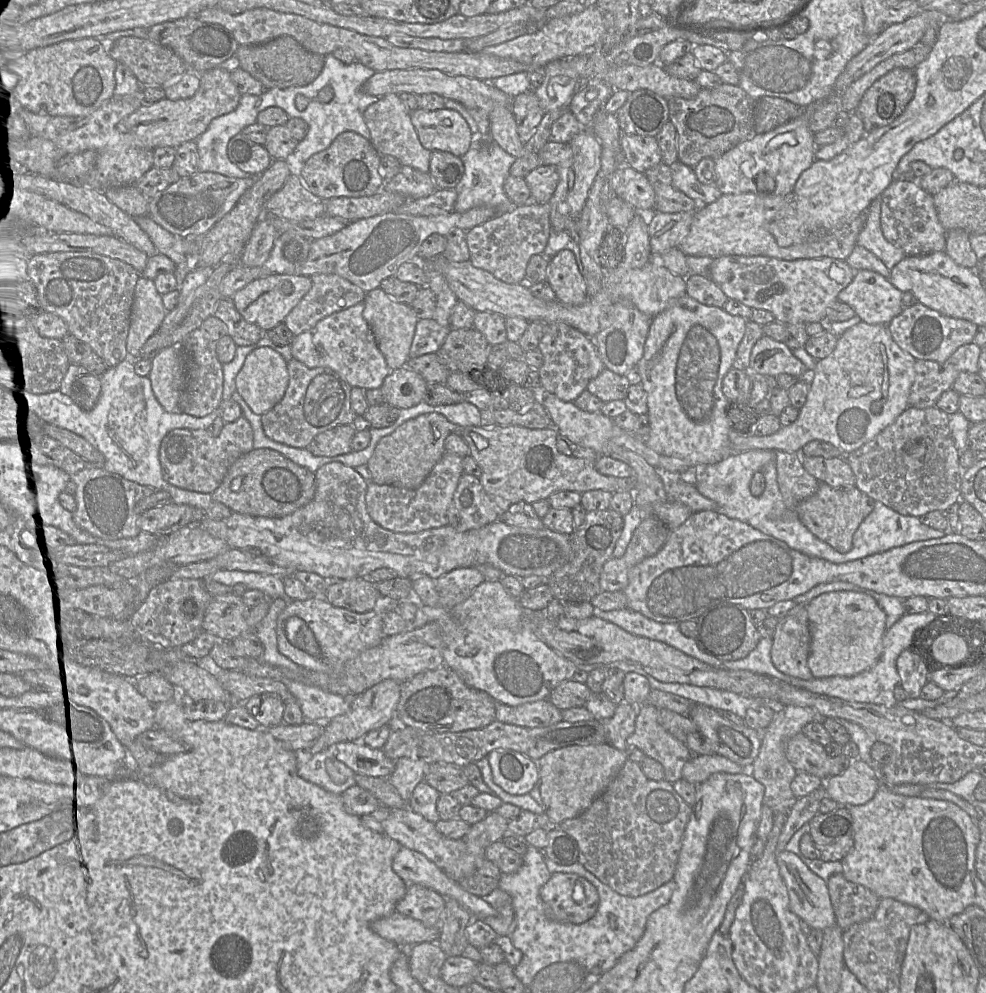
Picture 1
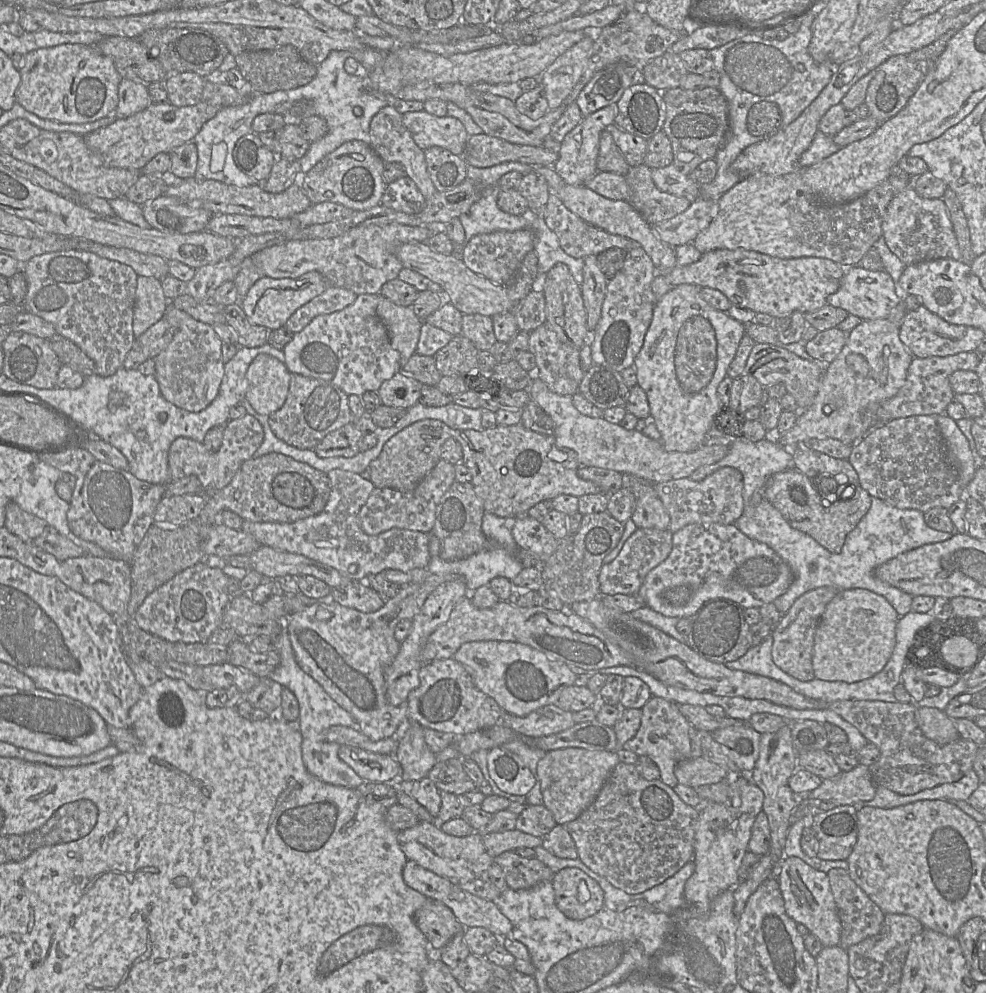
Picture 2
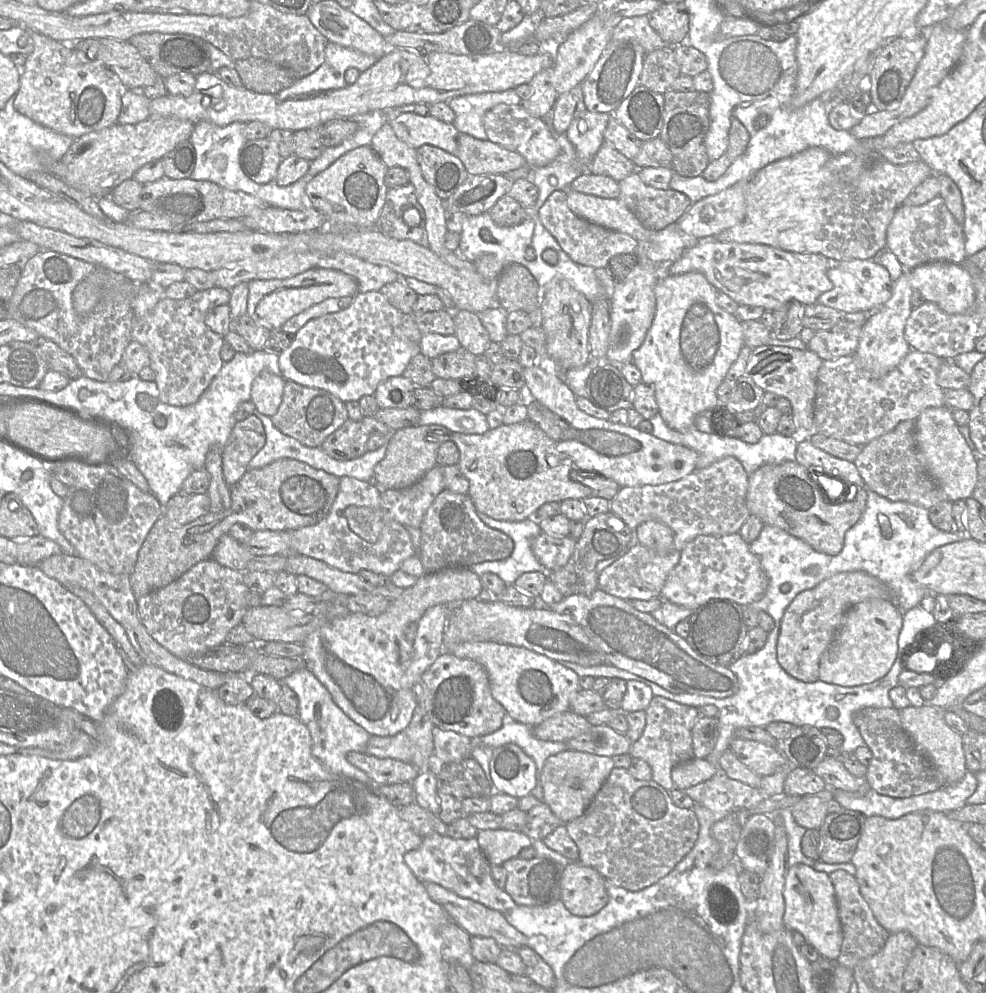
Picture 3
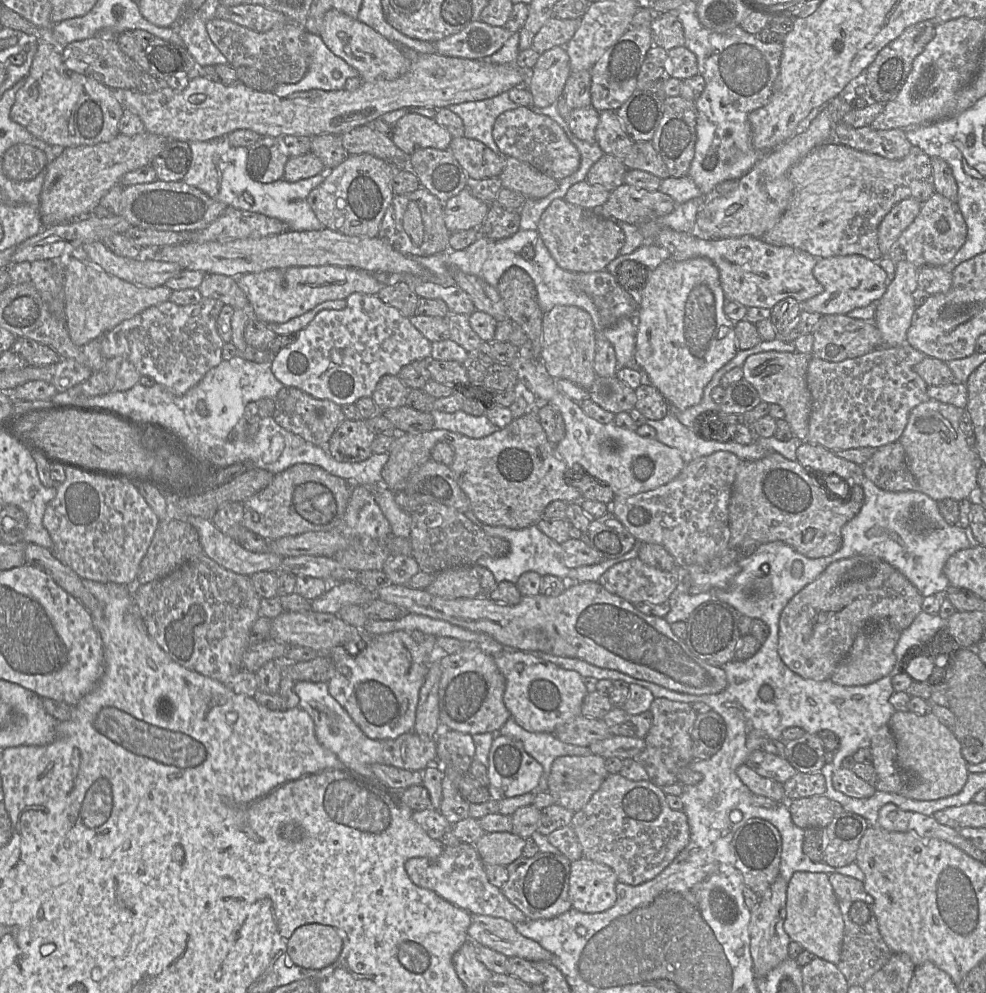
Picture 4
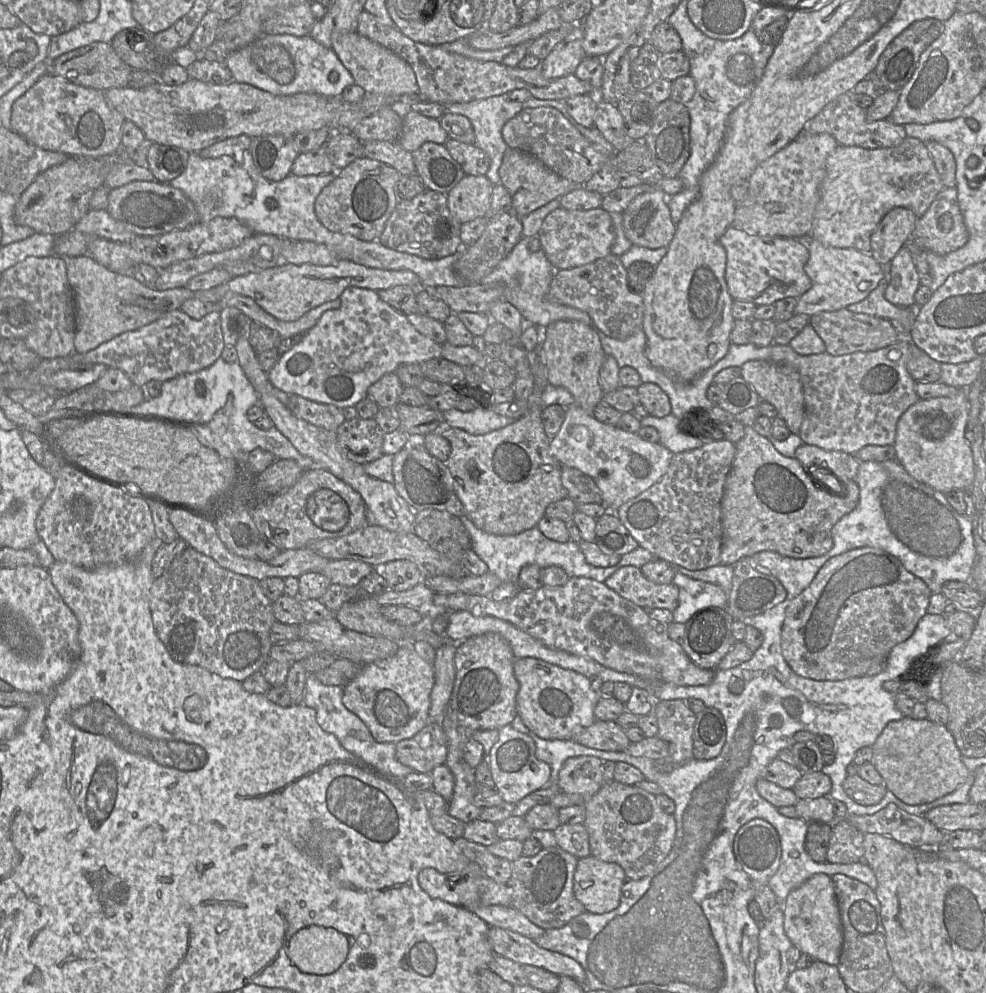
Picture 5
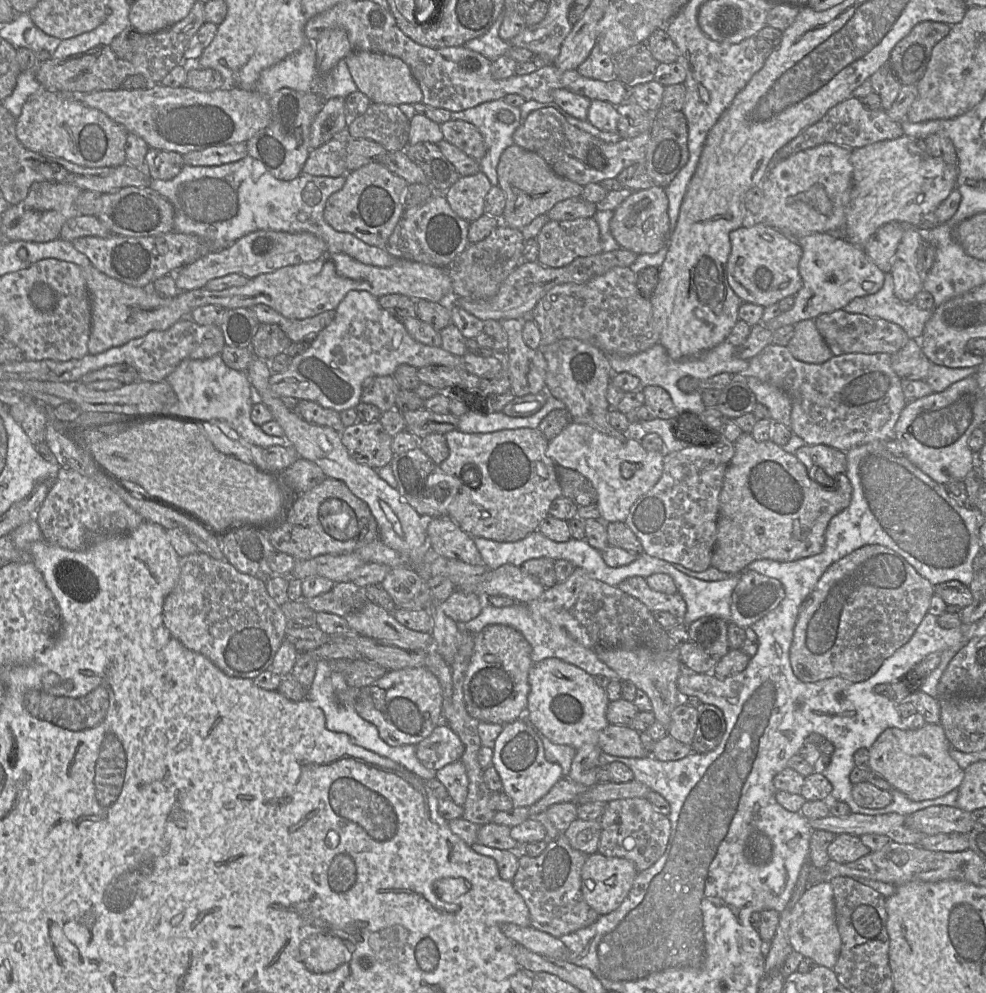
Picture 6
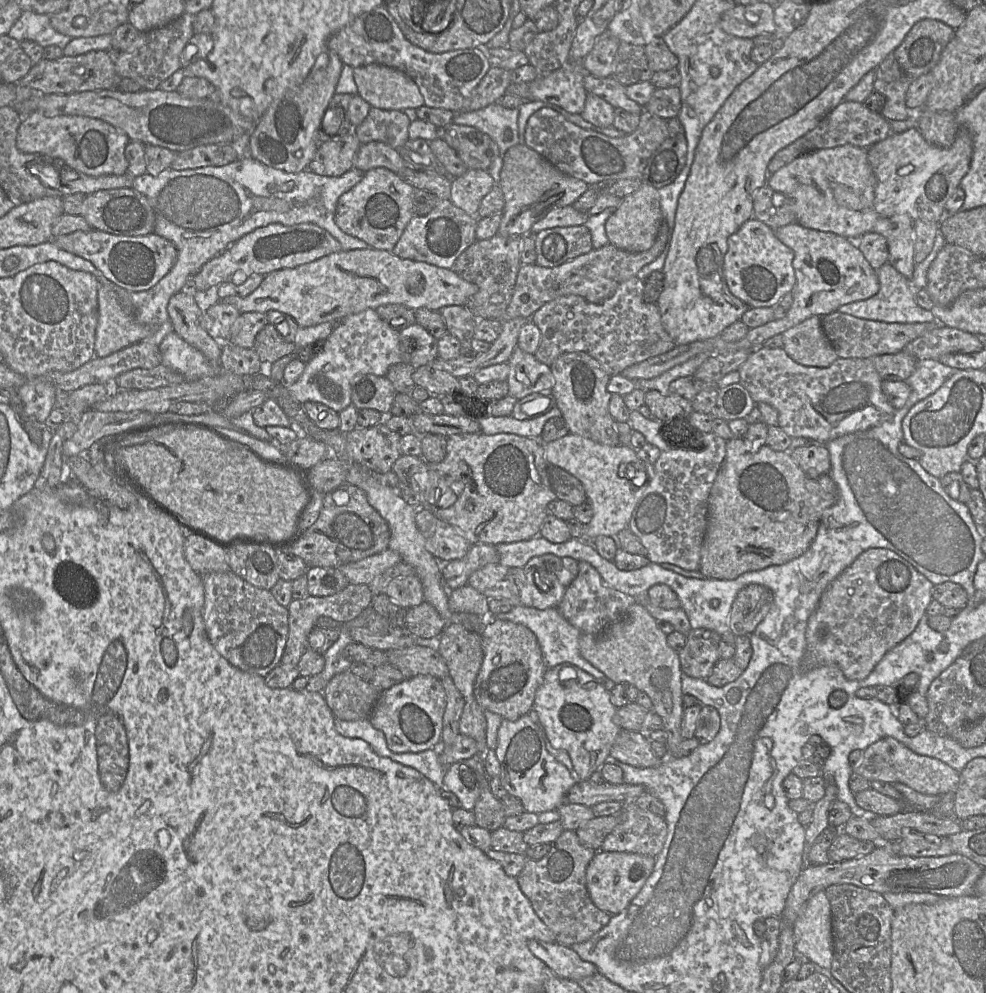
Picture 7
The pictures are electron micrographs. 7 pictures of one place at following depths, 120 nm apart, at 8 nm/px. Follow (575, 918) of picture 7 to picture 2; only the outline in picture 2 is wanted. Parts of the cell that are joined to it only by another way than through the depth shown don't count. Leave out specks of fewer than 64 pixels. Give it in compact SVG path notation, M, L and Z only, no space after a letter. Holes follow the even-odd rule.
M506 851L493 858L505 875L507 886L513 890L531 889L551 881L555 873L539 859L524 858L514 851Z

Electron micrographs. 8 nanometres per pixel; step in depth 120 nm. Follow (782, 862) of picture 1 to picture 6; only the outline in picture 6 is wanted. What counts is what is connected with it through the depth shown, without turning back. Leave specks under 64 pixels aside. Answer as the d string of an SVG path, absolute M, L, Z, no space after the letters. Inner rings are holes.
M829 881L807 888L791 912L789 941L794 951L811 958L817 965L832 969L841 950L841 937L835 920L833 889Z

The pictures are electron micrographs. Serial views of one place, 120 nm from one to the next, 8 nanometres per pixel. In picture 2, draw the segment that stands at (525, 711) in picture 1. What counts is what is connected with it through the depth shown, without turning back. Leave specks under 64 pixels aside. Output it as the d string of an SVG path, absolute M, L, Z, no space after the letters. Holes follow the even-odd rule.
M554 704L538 708L526 716L504 713L502 721L519 735L541 737L564 731L575 724L573 713Z

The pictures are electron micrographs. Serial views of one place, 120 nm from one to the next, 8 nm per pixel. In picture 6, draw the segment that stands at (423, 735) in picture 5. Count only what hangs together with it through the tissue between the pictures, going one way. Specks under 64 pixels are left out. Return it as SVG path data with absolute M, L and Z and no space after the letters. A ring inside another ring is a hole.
M445 722L416 745L416 756L423 766L437 771L444 766L460 761L464 745Z

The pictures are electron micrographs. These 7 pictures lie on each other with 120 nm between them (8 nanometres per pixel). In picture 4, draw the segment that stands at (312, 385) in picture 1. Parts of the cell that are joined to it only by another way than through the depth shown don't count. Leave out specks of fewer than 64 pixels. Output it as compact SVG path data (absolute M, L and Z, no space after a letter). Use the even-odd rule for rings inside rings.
M284 386L275 398L273 419L288 432L316 446L326 446L337 427L346 419L342 407L333 401L312 397L306 392Z

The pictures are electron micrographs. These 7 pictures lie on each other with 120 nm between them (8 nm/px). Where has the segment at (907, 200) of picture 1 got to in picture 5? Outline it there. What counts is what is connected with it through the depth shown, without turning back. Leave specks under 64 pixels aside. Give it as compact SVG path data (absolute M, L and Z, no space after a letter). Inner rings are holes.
M955 187L943 189L925 214L916 219L911 240L922 250L938 255L946 255L967 243L968 230Z

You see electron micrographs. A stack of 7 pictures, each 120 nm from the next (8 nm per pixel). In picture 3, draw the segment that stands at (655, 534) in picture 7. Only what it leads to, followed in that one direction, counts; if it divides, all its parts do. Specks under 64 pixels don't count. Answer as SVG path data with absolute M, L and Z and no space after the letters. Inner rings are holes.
M724 457L686 477L659 485L620 487L610 501L610 511L631 529L646 521L658 521L673 531L674 548L681 551L699 535L738 533L750 516L746 505L748 474L738 459Z

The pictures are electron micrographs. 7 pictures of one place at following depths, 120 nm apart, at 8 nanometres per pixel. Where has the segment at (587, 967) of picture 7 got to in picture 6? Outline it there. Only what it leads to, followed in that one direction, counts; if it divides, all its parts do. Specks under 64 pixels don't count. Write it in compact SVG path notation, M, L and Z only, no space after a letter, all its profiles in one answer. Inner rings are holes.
M514 923L502 924L501 930L514 943L532 952L568 961L568 949L560 938L532 926L522 927Z

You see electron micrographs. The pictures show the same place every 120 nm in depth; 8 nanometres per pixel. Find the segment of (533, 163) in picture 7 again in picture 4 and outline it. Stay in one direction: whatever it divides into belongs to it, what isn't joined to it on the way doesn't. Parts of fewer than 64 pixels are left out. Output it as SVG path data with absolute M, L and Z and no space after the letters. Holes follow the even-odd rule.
M511 156L506 157L506 165L499 178L502 187L533 199L544 198L558 187L558 180Z

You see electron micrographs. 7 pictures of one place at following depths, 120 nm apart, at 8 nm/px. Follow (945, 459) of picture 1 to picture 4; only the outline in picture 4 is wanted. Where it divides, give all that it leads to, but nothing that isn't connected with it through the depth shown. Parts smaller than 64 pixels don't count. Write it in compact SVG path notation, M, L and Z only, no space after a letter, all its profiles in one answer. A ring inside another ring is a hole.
M900 441L883 445L862 465L864 476L889 492L917 491L918 484L908 468Z

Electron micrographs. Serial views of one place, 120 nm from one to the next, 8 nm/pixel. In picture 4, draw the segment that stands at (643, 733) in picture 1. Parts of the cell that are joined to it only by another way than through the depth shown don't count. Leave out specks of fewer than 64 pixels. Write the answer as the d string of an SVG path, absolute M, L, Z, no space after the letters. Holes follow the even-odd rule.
M654 698L649 711L653 719L644 738L645 748L634 760L646 770L652 784L657 787L670 786L677 782L679 771L694 760L691 730L698 714L691 704L666 698Z

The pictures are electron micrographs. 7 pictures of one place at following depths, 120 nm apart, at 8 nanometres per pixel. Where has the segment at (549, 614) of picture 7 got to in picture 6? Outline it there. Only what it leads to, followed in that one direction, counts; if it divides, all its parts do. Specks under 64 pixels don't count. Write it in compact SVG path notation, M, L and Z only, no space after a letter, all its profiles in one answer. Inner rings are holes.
M484 600L481 613L474 619L460 625L462 625L464 631L476 635L484 627L492 624L507 625L519 631L531 646L531 660L533 663L547 658L557 658L584 670L593 677L605 676L610 680L620 680L615 671L599 660L596 651L582 646L564 629L552 625L538 614L534 614L526 604L514 603L509 607L495 607Z

